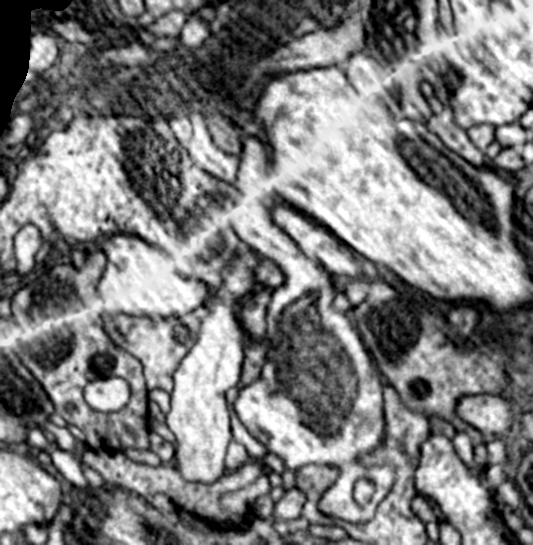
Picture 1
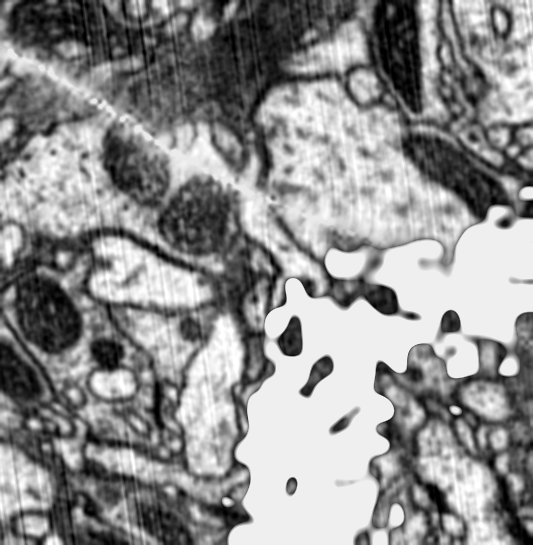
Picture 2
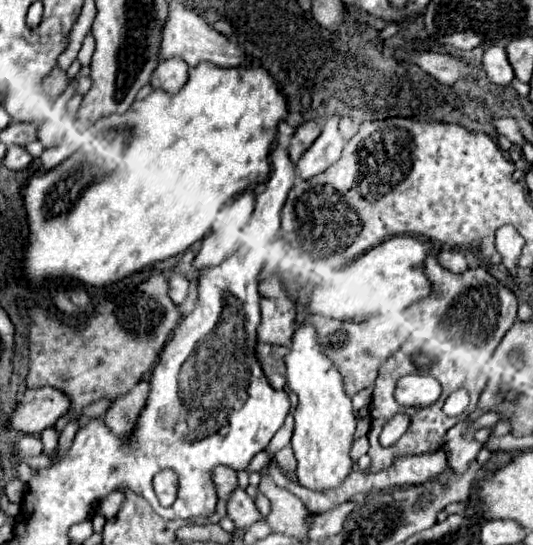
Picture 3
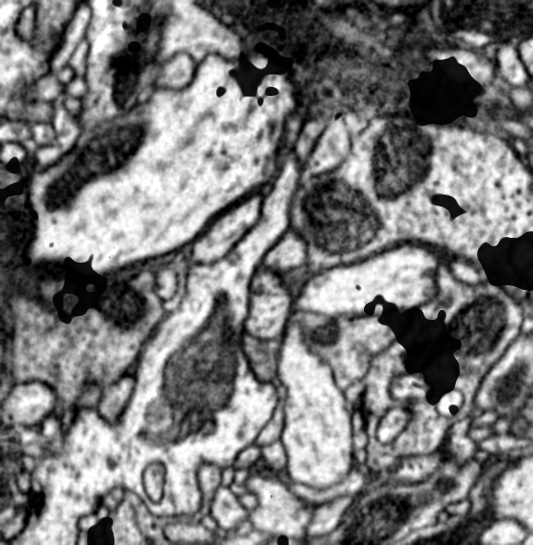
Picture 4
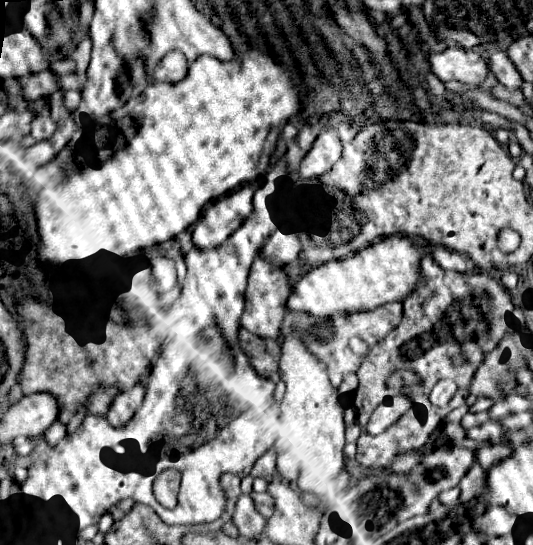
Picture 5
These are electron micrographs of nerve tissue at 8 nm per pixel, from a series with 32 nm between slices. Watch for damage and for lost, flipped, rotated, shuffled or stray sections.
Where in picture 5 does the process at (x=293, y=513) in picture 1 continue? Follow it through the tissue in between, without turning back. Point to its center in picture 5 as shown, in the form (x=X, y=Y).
(x=251, y=525)

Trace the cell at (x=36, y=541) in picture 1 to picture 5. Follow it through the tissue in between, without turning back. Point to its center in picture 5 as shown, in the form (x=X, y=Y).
(x=499, y=521)

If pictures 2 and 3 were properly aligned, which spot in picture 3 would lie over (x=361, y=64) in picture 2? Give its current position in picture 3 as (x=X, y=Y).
(x=173, y=56)

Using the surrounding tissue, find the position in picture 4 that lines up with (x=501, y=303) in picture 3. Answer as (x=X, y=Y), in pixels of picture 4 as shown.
(x=509, y=312)

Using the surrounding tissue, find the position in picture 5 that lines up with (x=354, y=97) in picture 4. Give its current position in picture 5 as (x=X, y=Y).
(x=350, y=104)

